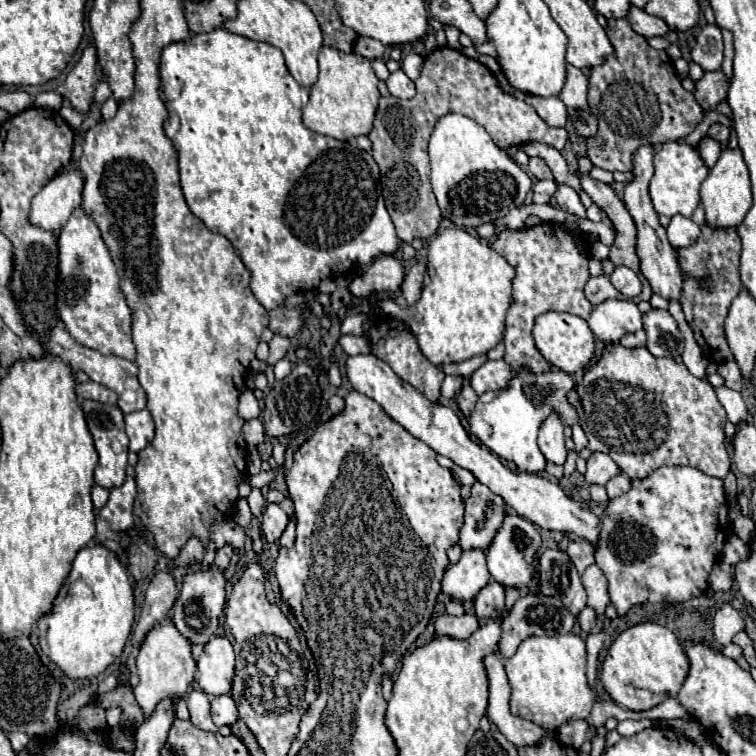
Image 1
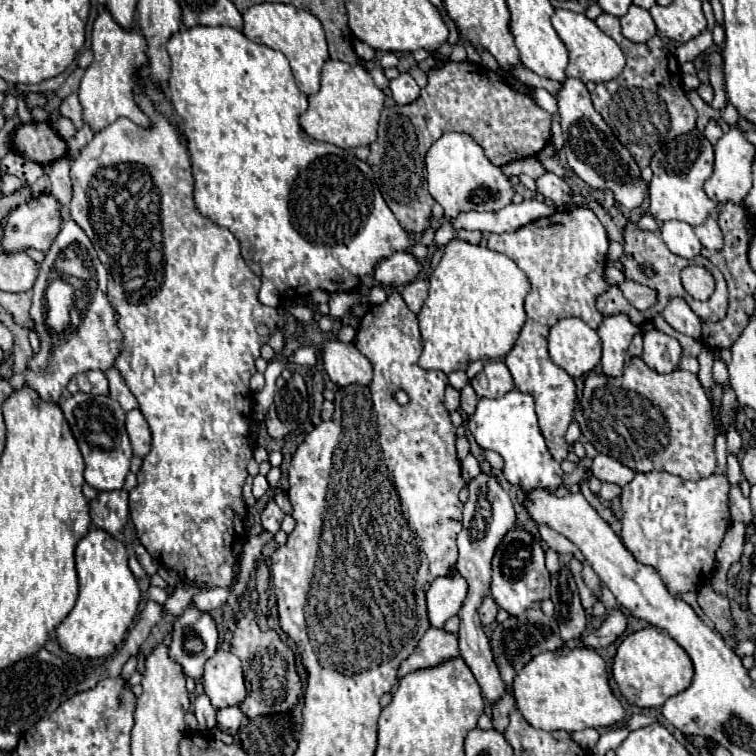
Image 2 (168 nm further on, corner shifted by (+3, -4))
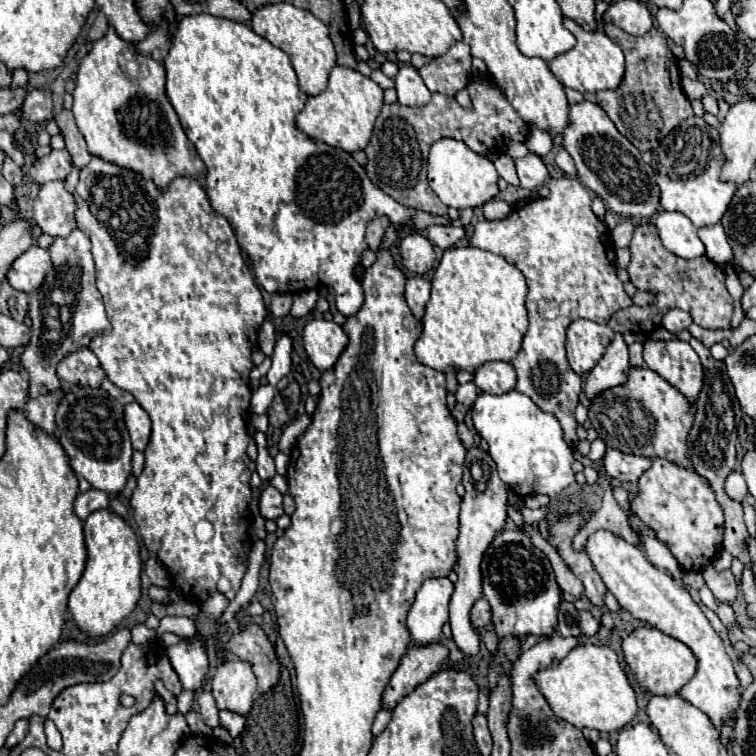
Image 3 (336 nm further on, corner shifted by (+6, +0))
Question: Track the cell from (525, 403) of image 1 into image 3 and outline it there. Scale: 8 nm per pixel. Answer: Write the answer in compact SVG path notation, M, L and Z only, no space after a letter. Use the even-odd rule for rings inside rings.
M518 391L504 395L480 393L472 407L472 421L480 437L490 445L490 457L498 465L500 479L518 497L536 493L558 497L562 489L574 483L574 451L564 439L564 431L552 413L544 413L534 401Z

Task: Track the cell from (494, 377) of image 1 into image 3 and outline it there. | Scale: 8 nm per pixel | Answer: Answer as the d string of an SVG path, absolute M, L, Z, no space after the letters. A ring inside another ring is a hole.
M490 361L474 373L474 383L484 393L504 395L516 387L516 371L510 363Z

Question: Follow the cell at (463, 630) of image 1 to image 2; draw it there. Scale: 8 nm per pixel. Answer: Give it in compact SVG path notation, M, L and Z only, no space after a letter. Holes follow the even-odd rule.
M431 627L419 641L417 649L405 659L399 667L399 677L405 677L411 671L435 667L437 663L443 663L445 659L459 657L459 637L455 633L449 633L445 629Z

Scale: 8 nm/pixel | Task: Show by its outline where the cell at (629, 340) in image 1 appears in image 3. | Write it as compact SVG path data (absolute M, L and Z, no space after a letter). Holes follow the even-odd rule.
M632 343L628 349L630 349L630 365L632 365L632 367L644 367L642 343Z

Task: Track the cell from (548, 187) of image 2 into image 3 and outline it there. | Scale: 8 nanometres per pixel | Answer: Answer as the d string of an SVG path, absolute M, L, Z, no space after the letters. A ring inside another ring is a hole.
M526 155L520 159L514 159L514 165L520 179L520 187L524 189L530 189L530 191L538 189L548 179L546 165L538 155Z

